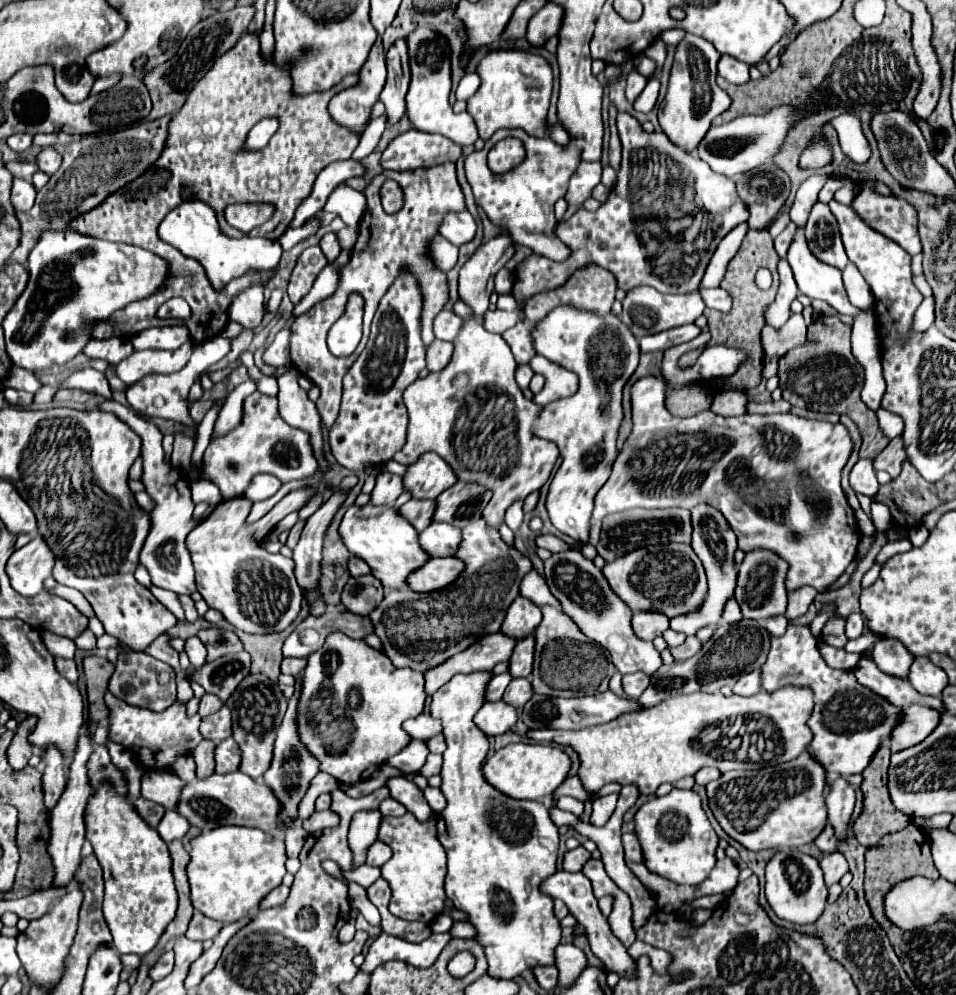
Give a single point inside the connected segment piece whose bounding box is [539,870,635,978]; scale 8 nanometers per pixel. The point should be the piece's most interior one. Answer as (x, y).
(574, 889)

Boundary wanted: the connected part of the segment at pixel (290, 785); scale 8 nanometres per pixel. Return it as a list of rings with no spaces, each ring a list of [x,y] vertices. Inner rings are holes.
[[[297,676],[297,686],[295,686],[295,696],[289,702],[287,714],[283,718],[283,724],[277,732],[277,740],[275,740],[275,752],[273,752],[273,762],[265,774],[265,784],[271,786],[271,790],[275,792],[275,796],[279,798],[279,802],[283,804],[285,814],[295,816],[297,818],[297,804],[303,798],[311,778],[319,772],[319,762],[305,750],[305,746],[299,742],[297,738],[297,728],[295,728],[295,710],[297,710],[297,696],[301,690],[301,678]]]

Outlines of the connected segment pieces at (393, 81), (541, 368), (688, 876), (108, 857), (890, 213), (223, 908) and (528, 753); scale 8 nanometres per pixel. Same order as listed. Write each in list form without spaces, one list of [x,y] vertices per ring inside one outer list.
[[[397,40],[387,52],[387,84],[379,98],[387,108],[389,124],[397,122],[405,114],[407,88],[409,88],[407,40]]]
[[[535,356],[529,362],[531,370],[535,374],[545,376],[545,386],[539,394],[533,396],[533,400],[541,406],[547,406],[547,402],[555,402],[560,398],[569,398],[577,390],[577,380],[571,370],[563,370],[561,366],[555,366],[555,362],[547,362],[543,356]]]
[[[673,788],[667,796],[655,796],[637,810],[633,822],[645,866],[653,874],[675,884],[697,886],[717,864],[715,850],[719,846],[719,836],[711,828],[697,792]]]
[[[99,788],[89,798],[87,812],[87,838],[103,868],[105,900],[103,914],[113,934],[113,946],[119,954],[145,956],[155,948],[167,924],[175,918],[177,892],[173,886],[171,858],[165,840],[151,830],[133,804],[119,794]]]
[[[871,188],[863,190],[853,198],[851,208],[879,234],[897,242],[911,256],[921,254],[923,246],[917,236],[917,212],[915,208],[897,196],[879,196]]]
[[[217,826],[215,830],[201,832],[199,836],[191,838],[189,850],[189,864],[187,864],[187,878],[191,886],[191,902],[193,908],[201,914],[219,920],[219,922],[237,922],[247,916],[253,908],[259,906],[261,898],[265,898],[273,888],[277,888],[285,876],[285,846],[281,838],[269,836],[257,828],[243,828],[243,826]]]
[[[509,744],[501,750],[497,750],[483,766],[483,776],[495,790],[501,794],[507,794],[515,800],[547,800],[553,790],[557,790],[563,780],[567,778],[571,760],[569,756],[559,748],[551,744]]]

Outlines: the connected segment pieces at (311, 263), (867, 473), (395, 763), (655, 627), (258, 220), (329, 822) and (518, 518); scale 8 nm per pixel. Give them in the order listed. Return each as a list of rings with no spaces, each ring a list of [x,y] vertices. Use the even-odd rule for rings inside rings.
[[[319,246],[307,248],[297,258],[297,264],[293,268],[293,274],[291,274],[291,280],[287,286],[287,294],[293,304],[297,304],[311,290],[317,274],[325,268],[325,264],[327,264],[327,258],[323,256]]]
[[[861,460],[859,464],[855,464],[851,470],[851,476],[849,476],[849,482],[855,492],[861,492],[861,494],[873,498],[879,490],[879,482],[871,460]]]
[[[411,740],[407,744],[407,748],[403,748],[399,754],[395,754],[395,758],[389,758],[387,764],[405,772],[405,774],[407,772],[417,772],[425,764],[427,754],[429,754],[429,750],[427,750],[423,740]]]
[[[635,612],[631,628],[635,630],[637,638],[653,640],[669,628],[669,618],[665,614],[655,614],[655,612]]]
[[[251,202],[251,204],[231,204],[225,208],[225,218],[227,222],[241,230],[241,232],[251,232],[253,228],[261,226],[275,214],[273,204],[265,202]]]
[[[325,810],[325,812],[315,812],[311,818],[303,820],[303,828],[311,834],[315,830],[323,830],[329,826],[337,826],[339,824],[339,816],[333,814],[333,810]]]
[[[515,502],[515,504],[507,510],[507,514],[505,514],[505,524],[507,524],[513,532],[517,532],[519,526],[521,526],[521,522],[523,522],[523,510],[521,510],[521,504],[523,504],[523,502]]]

